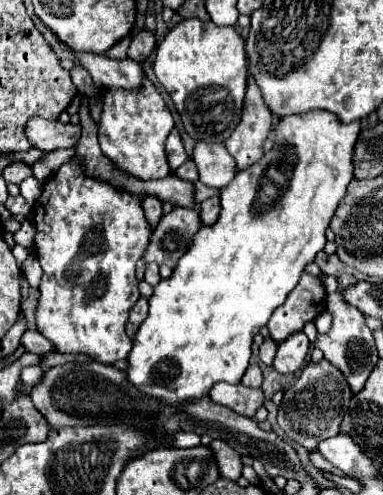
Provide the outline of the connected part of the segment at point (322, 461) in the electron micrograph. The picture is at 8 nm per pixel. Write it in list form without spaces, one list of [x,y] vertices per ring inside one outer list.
[[[314,451],[310,455],[311,464],[323,472],[328,472],[338,476],[346,476],[337,468],[333,467],[318,451]]]

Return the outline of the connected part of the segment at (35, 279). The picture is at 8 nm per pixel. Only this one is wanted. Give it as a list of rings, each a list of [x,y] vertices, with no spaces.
[[[29,255],[29,257],[23,261],[21,271],[25,273],[29,285],[31,285],[33,289],[39,289],[39,281],[41,281],[41,265],[39,265],[39,261],[37,261],[35,255]]]

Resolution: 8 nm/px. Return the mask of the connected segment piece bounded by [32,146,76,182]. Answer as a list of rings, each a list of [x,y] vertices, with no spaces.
[[[75,146],[47,152],[41,159],[32,165],[32,175],[41,182],[46,182],[49,177],[57,172],[57,169],[59,169],[63,163],[71,160],[75,152]]]

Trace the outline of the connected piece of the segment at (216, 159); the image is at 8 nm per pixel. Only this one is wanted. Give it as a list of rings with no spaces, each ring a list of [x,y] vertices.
[[[197,143],[193,161],[199,169],[199,181],[209,187],[223,189],[235,177],[235,161],[223,143]]]

